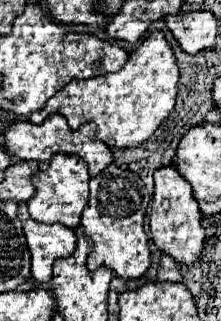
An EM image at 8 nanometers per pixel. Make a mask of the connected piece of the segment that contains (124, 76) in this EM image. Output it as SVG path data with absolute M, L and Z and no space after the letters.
M153 31L127 59L123 69L107 73L101 77L71 81L59 91L41 111L35 111L29 121L41 125L49 115L59 113L67 119L69 127L75 131L83 123L93 121L97 125L97 137L109 147L139 147L145 143L163 119L171 113L177 95L179 69L175 55L163 35L163 31Z

